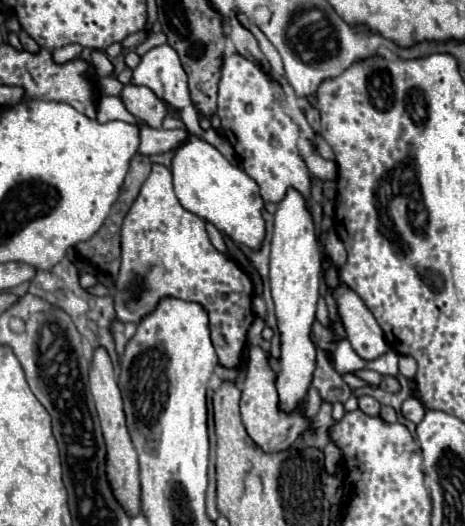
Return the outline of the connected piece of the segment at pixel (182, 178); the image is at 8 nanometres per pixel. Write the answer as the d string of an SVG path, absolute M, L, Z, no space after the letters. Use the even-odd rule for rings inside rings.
M190 135L188 141L176 149L172 175L176 197L184 209L208 219L218 231L226 233L236 243L242 243L254 251L260 249L266 235L266 223L262 217L264 199L260 197L256 181L250 179L240 167L222 157L222 153L210 143Z

